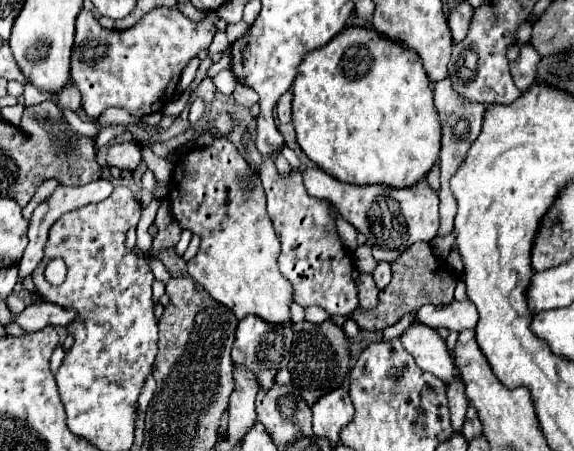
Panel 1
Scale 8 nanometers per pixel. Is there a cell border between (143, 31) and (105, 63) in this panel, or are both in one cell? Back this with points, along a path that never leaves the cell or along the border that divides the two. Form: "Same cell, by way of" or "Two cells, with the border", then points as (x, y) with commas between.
Same cell, by way of (138, 51), (126, 64)

